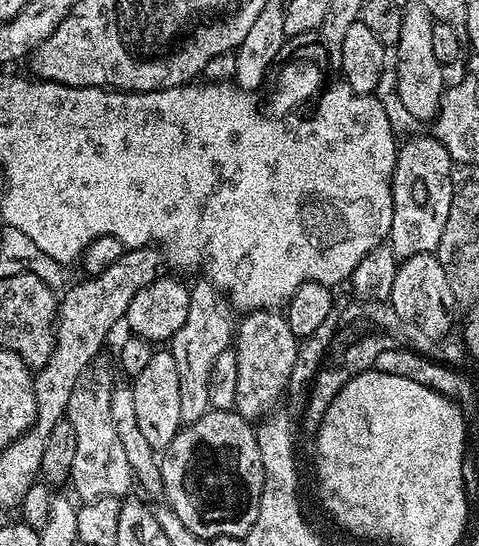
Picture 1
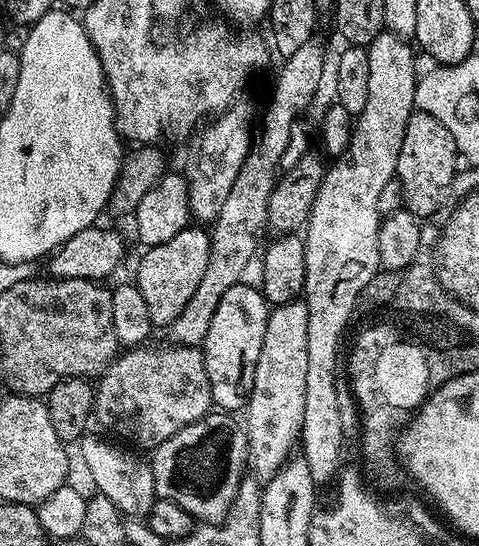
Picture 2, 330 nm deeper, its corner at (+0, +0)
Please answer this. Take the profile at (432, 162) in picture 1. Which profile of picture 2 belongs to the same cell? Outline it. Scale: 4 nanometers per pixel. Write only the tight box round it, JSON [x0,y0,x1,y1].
[395,111,458,218]

